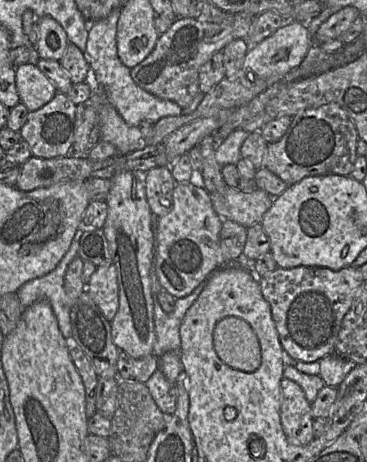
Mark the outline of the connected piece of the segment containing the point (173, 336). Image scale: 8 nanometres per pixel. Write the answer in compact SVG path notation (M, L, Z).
M207 277L188 296L177 298L175 300L174 310L171 313L164 312L159 300L157 300L156 296L151 292L154 305L154 328L156 335L153 354L157 358L160 358L168 351L179 352L180 354L180 326L182 320L187 310L196 301L201 291L207 285L209 278L210 277Z

